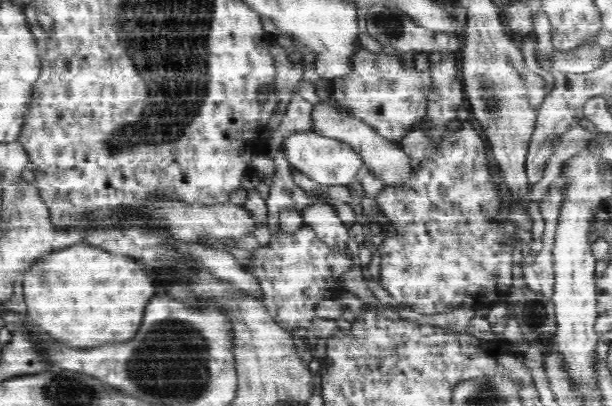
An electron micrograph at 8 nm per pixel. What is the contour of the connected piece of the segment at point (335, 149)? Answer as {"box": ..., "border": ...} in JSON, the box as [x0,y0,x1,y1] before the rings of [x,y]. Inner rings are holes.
{"box":[285,131,367,188],"border":[[[313,131],[296,132],[285,139],[285,153],[289,165],[299,169],[324,188],[331,185],[351,185],[363,168],[367,168],[364,154],[341,139],[329,138]]]}

